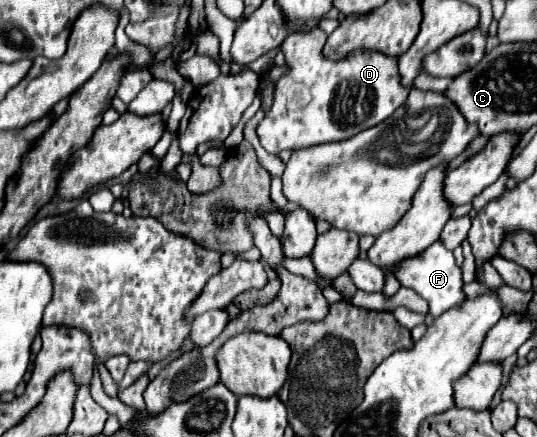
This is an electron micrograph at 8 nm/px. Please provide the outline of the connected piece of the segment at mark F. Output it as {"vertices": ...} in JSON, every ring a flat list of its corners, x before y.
{"vertices":[[439,240,435,244,431,244,427,250,423,250,419,256,407,258,403,264,397,264,393,268,393,276,407,288,415,290,421,298,425,298,429,302,429,314,433,318,443,314,443,308,453,308,461,302,465,302,465,294,463,294,463,280,461,280,461,270,455,264,453,252,449,252]]}

